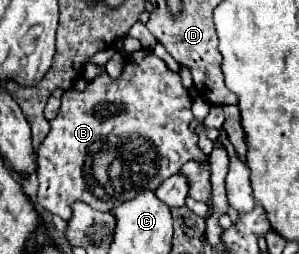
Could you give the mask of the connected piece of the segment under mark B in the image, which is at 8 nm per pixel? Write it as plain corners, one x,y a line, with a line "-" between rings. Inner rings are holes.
137,50
133,54
127,54
125,56
125,66
123,66
123,72
119,78
111,78
107,76
107,72
101,72
99,76
95,76
93,80
87,82
87,88
81,92
77,88
69,88
63,92
63,102
61,102
61,108
57,112
57,116
49,122
51,124
51,130
49,134
45,136
45,140
41,142
41,146
37,148
37,176
39,176
39,194
37,194
37,204
45,210
49,210
51,214
57,214
61,216
63,220
69,220
71,218
71,204
75,200
83,200
87,202
91,208
97,208
97,210
103,210
103,212
109,212
113,206
119,206
121,202
129,200
129,198
135,198
135,194
139,194
139,190
157,190
157,186
179,172
179,168
189,162
189,160
195,160
195,162
209,162
209,156
203,154
199,148
197,148
197,136
189,130
189,122
193,120
193,114
191,114
191,98
189,98
189,92
183,88
181,84
181,78
179,74
171,72
165,62
161,58
157,58
151,50

